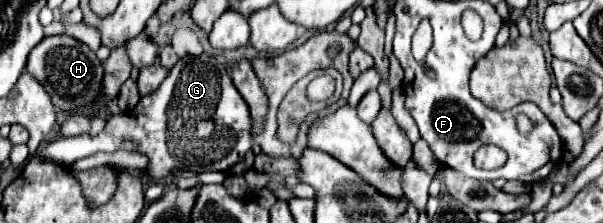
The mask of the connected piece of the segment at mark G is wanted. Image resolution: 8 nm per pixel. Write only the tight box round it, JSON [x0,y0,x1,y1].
[39,56,251,182]

